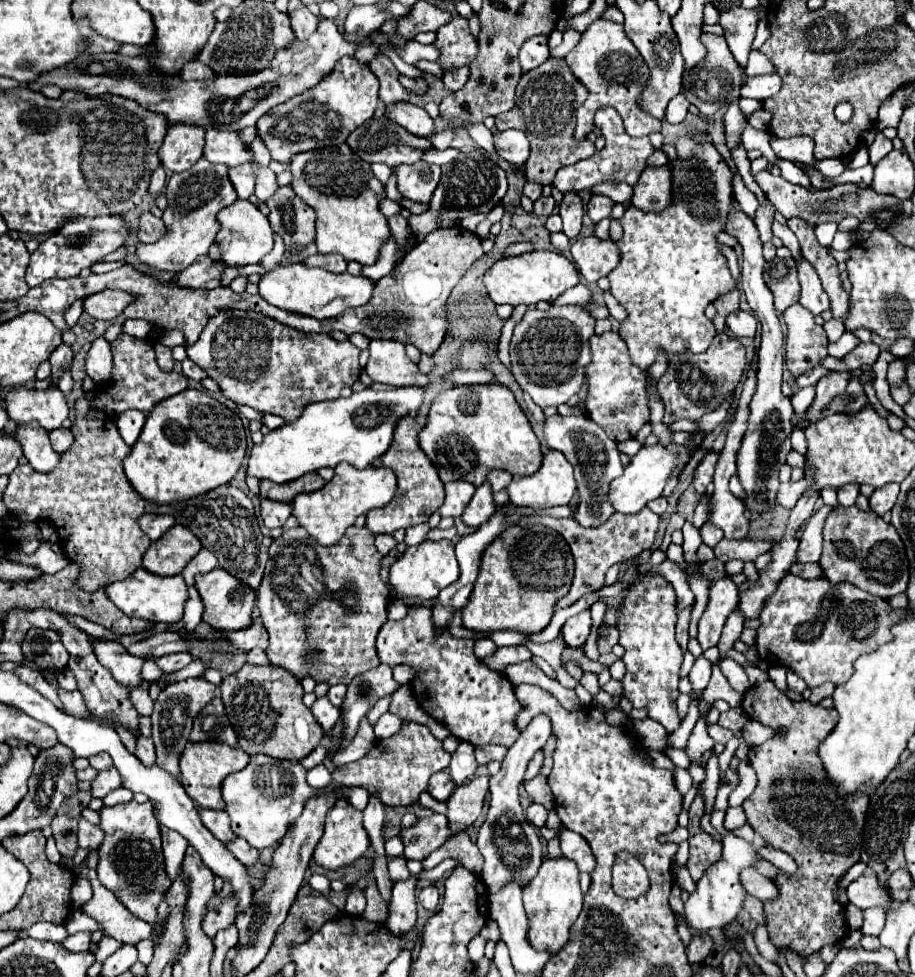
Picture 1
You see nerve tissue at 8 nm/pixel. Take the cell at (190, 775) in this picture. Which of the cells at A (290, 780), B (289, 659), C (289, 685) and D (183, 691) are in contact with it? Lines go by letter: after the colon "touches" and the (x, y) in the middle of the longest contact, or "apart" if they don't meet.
A: touches (226, 777)
B: apart
C: touches (244, 751)
D: touches (180, 759)

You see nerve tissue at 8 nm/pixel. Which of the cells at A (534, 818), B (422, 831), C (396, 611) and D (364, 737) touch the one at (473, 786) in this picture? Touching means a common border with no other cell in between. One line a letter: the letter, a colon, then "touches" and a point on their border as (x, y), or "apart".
A: apart
B: touches (449, 824)
C: apart
D: apart

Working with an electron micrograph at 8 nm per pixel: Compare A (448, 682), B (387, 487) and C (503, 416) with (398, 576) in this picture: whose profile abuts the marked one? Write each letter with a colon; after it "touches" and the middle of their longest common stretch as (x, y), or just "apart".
A: touches (418, 605)
B: apart
C: apart

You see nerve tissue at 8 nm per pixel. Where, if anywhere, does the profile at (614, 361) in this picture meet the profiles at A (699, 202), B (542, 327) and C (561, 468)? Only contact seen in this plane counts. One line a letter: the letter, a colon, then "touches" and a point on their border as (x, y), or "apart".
A: touches (629, 354)
B: touches (591, 356)
C: apart

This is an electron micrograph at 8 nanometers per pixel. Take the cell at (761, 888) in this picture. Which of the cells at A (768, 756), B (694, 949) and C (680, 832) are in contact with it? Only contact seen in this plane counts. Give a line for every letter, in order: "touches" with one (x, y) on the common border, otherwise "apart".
A: touches (777, 892)
B: apart
C: apart

